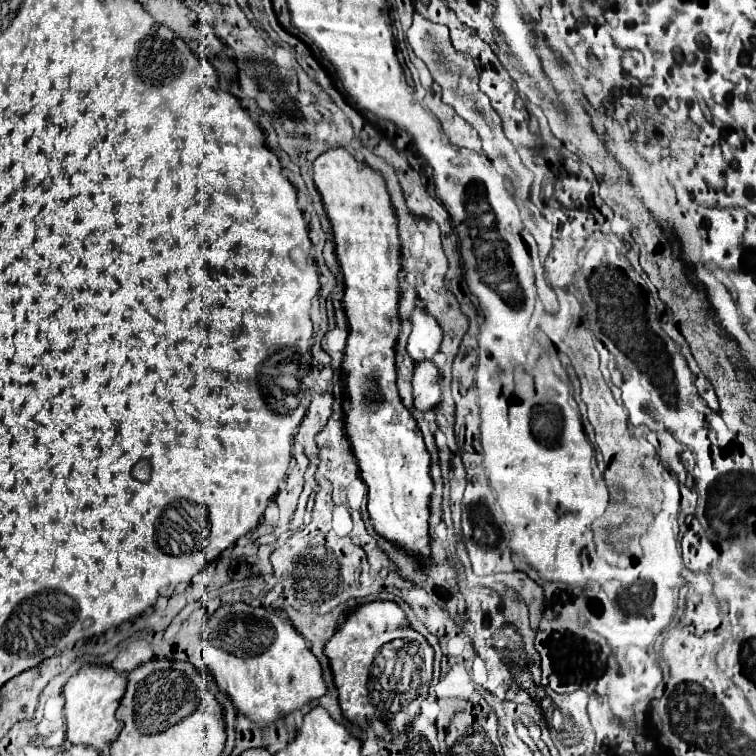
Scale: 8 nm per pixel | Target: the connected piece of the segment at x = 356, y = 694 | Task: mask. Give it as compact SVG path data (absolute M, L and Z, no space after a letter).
M374 600L358 606L344 620L344 624L334 632L334 636L324 644L324 654L328 656L332 666L342 714L350 722L356 722L356 724L372 722L380 714L380 730L376 730L376 734L382 738L386 730L404 730L420 712L420 704L428 696L428 684L432 680L434 650L422 634L412 630L404 610L396 602Z

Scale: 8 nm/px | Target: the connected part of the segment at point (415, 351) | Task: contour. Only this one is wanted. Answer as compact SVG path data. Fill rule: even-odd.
M416 308L412 312L412 334L406 346L412 360L414 362L432 360L434 354L440 350L442 338L444 338L444 330L440 328L440 324L430 314Z

